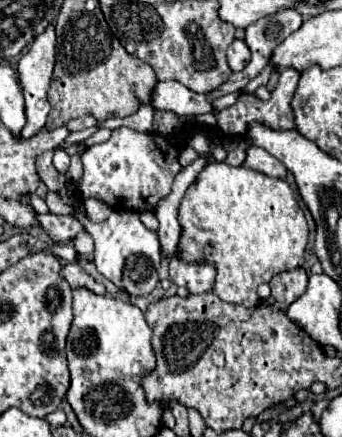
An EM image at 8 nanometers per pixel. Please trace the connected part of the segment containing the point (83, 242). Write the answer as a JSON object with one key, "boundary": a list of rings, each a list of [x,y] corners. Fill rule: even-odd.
{"boundary":[[[81,231],[81,233],[73,239],[73,245],[75,245],[77,251],[85,251],[85,255],[93,251],[93,241],[91,241],[91,235],[89,235],[87,231]]]}

